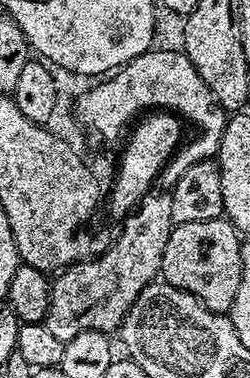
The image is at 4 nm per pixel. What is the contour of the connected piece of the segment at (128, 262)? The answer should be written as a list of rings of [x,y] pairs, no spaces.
[[[150,192],[120,223],[121,235],[112,239],[109,249],[92,260],[82,260],[65,267],[52,279],[50,306],[44,324],[58,340],[69,342],[81,332],[98,330],[107,335],[120,331],[131,304],[143,288],[158,281],[163,248],[175,225],[171,216],[172,193]]]

